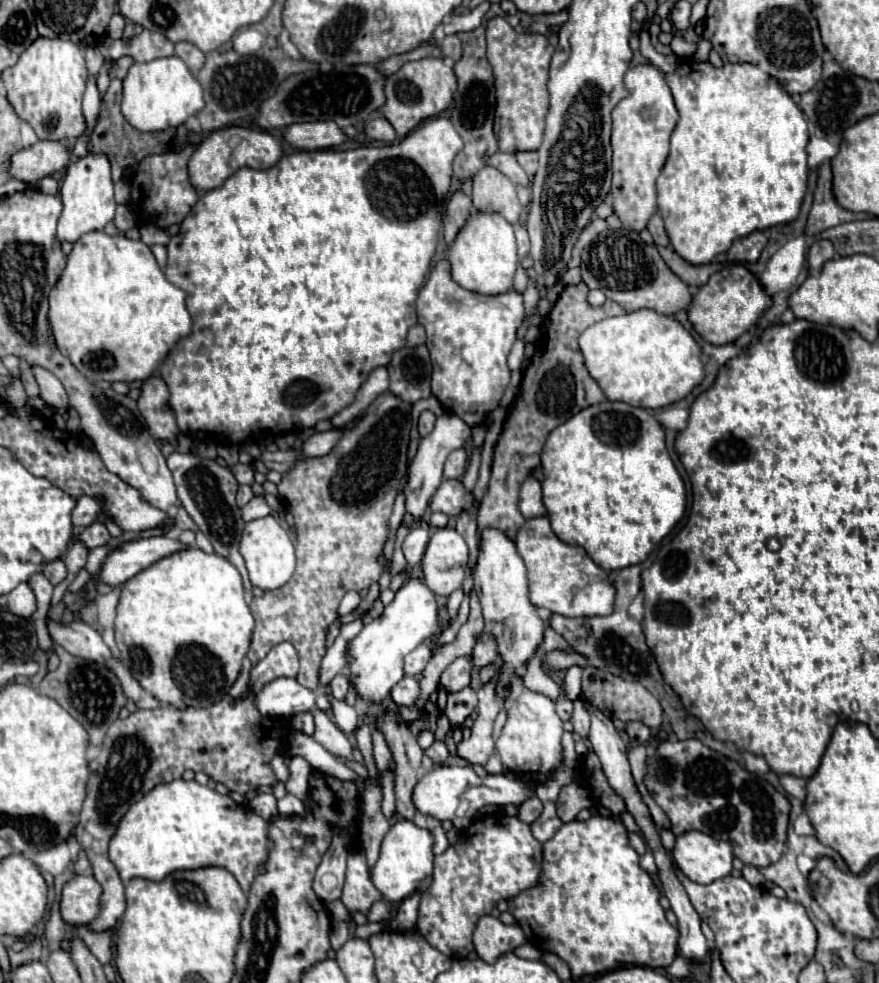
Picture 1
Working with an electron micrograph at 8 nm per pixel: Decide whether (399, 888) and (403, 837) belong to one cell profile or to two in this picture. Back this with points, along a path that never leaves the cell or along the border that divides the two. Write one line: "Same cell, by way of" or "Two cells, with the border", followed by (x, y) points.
Same cell, by way of (402, 879), (410, 857)

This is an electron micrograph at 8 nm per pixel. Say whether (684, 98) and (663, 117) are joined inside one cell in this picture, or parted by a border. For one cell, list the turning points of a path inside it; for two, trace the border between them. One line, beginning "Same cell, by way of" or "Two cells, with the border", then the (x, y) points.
Two cells, with the border (657, 197), (656, 179), (665, 165), (670, 150), (670, 137), (679, 119), (671, 89), (665, 80), (666, 75)

